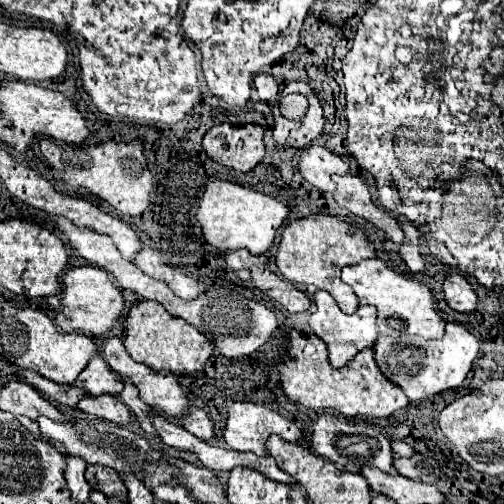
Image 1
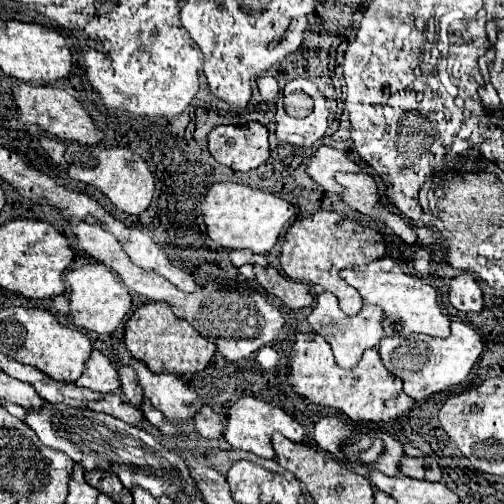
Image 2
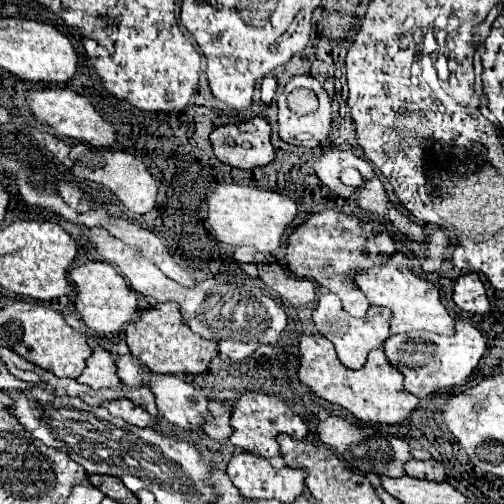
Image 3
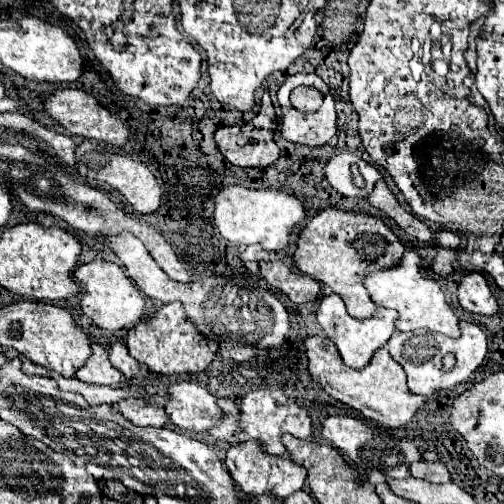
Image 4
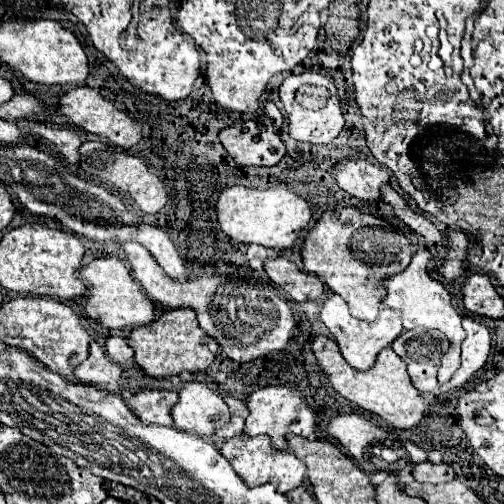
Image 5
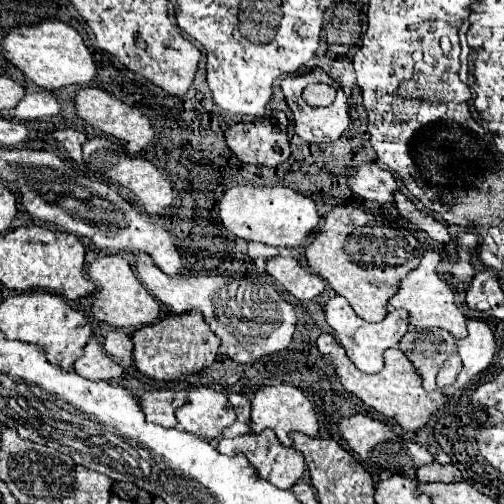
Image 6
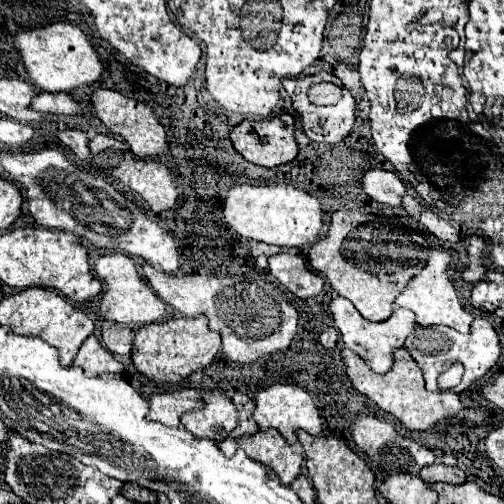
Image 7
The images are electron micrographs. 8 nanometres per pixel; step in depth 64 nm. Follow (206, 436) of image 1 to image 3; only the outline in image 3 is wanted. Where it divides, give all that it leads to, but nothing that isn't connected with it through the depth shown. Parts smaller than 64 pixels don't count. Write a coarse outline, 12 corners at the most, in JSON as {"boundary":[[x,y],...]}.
{"boundary":[[210,402],[214,422],[204,424],[204,432],[214,440],[232,434],[230,408]]}

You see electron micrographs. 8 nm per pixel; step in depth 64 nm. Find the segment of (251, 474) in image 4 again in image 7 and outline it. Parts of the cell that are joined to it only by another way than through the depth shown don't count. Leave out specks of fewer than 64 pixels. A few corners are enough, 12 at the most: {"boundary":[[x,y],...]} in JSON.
{"boundary":[[278,430],[226,438],[224,454],[242,448],[290,484],[300,474],[296,454]]}

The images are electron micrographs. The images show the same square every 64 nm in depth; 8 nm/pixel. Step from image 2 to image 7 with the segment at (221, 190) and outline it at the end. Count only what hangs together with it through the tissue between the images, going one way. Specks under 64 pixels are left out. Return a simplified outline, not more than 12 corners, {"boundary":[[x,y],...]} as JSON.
{"boundary":[[290,184],[234,186],[224,218],[282,248],[320,240],[324,212]]}

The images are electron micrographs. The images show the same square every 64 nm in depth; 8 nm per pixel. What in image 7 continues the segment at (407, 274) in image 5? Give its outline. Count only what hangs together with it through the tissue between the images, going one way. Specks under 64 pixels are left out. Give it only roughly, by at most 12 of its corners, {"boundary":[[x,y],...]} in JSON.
{"boundary":[[432,250],[396,298],[422,326],[468,334],[474,316],[448,280],[450,252]]}

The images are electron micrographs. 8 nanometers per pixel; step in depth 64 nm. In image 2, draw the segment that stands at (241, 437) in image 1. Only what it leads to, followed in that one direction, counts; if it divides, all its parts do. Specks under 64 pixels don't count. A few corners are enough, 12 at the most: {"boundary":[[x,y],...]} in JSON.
{"boundary":[[258,396],[230,406],[232,448],[274,458],[272,432],[302,442],[304,426]]}

